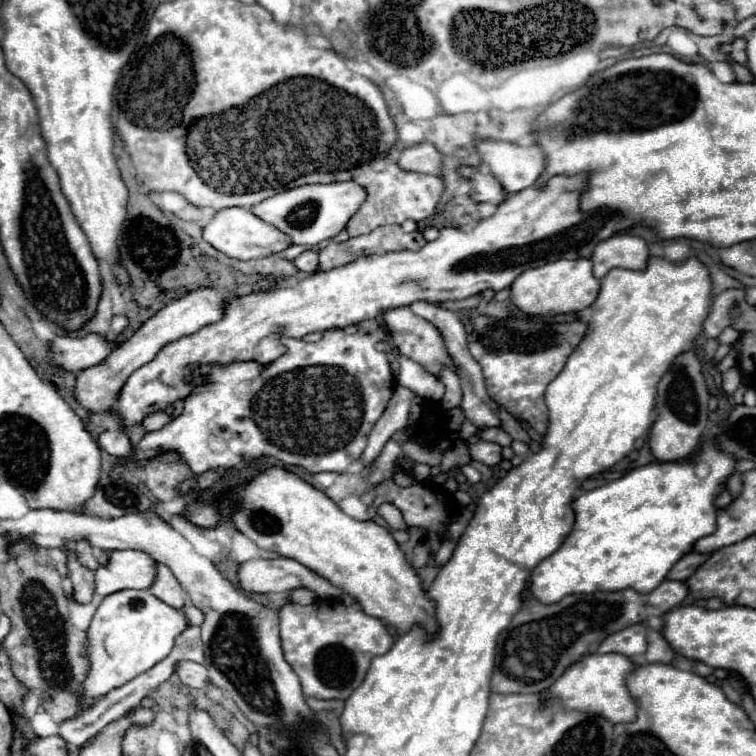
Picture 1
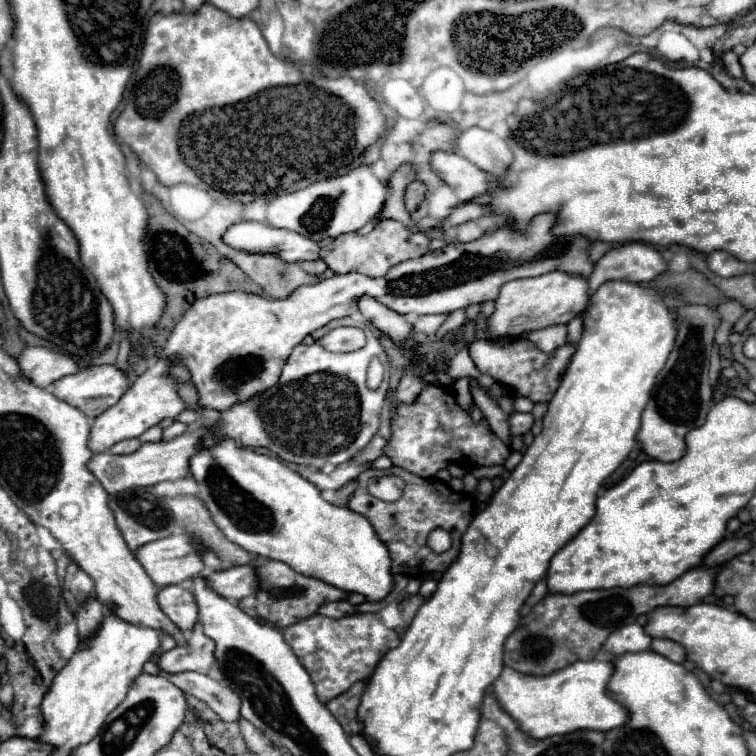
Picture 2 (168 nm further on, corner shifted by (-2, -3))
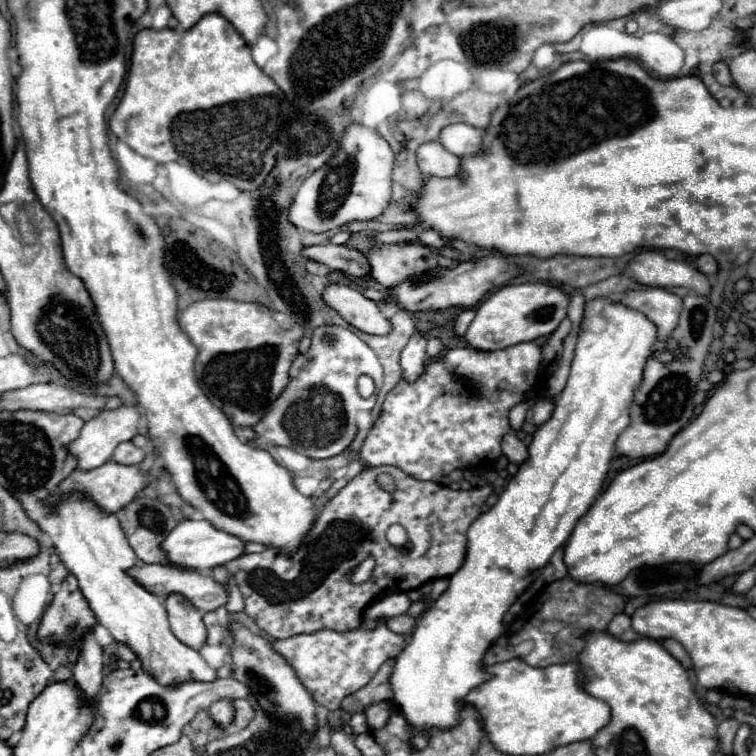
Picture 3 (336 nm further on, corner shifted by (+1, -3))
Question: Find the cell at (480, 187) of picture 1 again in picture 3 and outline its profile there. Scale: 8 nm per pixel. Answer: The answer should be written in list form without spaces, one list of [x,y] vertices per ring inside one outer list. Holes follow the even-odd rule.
[[[439,141],[425,143],[417,149],[417,163],[425,177],[457,177],[461,173],[461,159],[449,153]]]

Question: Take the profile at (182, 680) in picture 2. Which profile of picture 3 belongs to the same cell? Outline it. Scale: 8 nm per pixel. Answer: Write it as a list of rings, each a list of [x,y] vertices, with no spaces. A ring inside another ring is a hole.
[[[235,699],[233,701],[233,707],[235,707],[235,717],[233,717],[233,723],[243,729],[251,719],[253,719],[253,705],[249,699]]]

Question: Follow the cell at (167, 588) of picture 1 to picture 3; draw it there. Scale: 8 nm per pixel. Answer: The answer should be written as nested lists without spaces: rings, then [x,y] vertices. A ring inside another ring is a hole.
[[[171,593],[169,597],[165,597],[165,609],[169,615],[173,635],[185,645],[201,649],[207,637],[205,625],[201,621],[201,611],[193,609],[193,605],[189,605],[189,601],[179,593]]]

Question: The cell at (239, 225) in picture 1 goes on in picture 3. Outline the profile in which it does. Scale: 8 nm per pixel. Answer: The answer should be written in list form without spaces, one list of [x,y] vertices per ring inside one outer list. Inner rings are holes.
[[[327,243],[327,245],[311,245],[311,247],[303,247],[301,253],[307,259],[319,261],[319,263],[327,265],[333,271],[341,271],[345,275],[359,277],[359,279],[369,277],[367,259],[359,251],[349,249],[345,245],[331,245],[331,243]]]

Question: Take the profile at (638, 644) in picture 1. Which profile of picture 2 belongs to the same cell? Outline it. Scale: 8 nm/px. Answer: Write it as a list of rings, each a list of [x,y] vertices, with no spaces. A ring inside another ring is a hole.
[[[628,623],[620,629],[616,629],[608,641],[604,643],[604,649],[616,657],[622,653],[630,653],[630,651],[646,651],[650,649],[652,637],[644,633],[644,629],[638,623]]]

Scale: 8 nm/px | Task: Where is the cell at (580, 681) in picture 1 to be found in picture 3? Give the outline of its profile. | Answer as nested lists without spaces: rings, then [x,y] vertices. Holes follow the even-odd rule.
[[[511,659],[489,665],[487,671],[493,679],[473,689],[465,701],[481,711],[485,731],[501,753],[541,755],[573,741],[591,739],[609,723],[609,705],[585,693],[583,673],[577,661],[531,667],[523,659]]]

